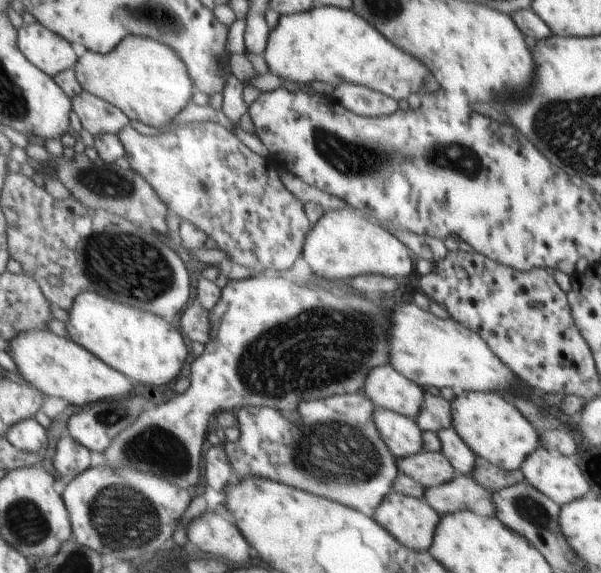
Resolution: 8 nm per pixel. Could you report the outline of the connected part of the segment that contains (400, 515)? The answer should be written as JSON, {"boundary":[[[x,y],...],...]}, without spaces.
{"boundary":[[[389,491],[384,499],[380,501],[374,512],[369,515],[383,529],[388,530],[402,546],[416,552],[427,551],[429,544],[432,543],[432,537],[435,535],[435,527],[439,523],[439,515],[436,510],[431,509],[421,497],[414,498]]]}

